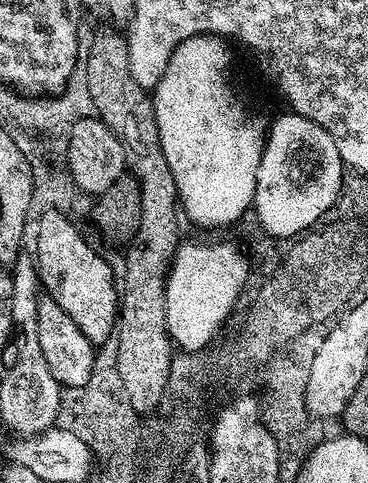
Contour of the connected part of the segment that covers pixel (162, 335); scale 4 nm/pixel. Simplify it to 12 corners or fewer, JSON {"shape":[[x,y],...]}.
{"shape":[[123,33],[85,53],[94,112],[138,179],[140,226],[120,268],[122,391],[147,414],[170,384],[166,273],[176,178]]}

